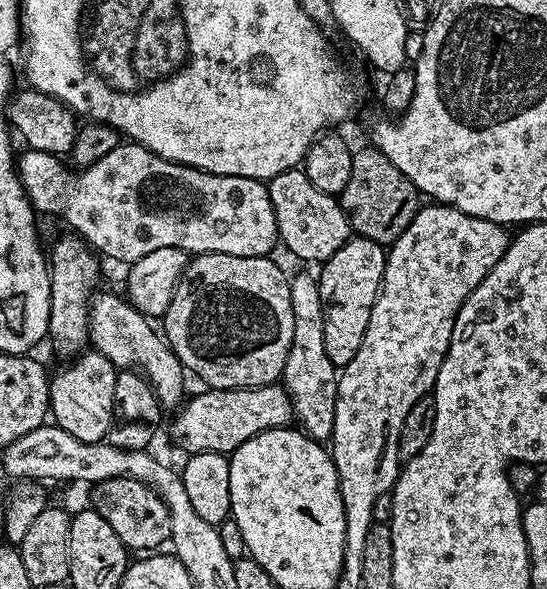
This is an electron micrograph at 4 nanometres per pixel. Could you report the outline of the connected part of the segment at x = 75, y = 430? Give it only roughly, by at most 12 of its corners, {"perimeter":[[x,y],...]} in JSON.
{"perimeter":[[97,350],[50,382],[52,420],[101,444],[114,422],[114,364]]}

